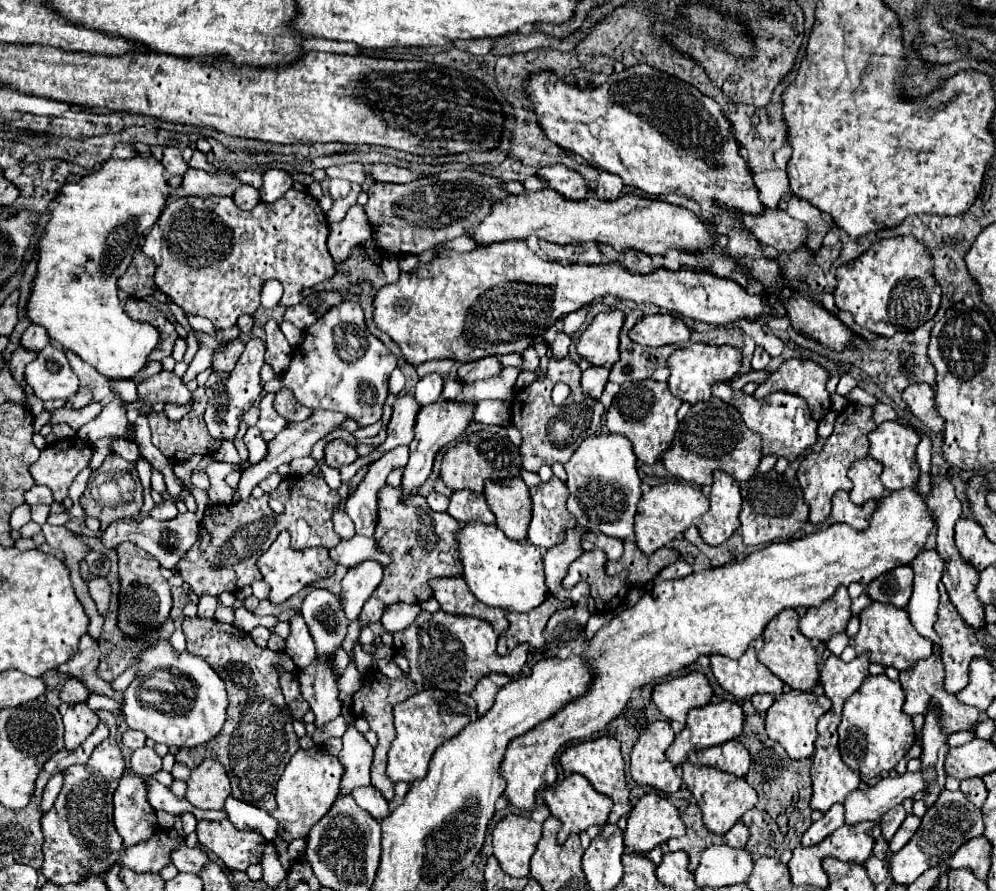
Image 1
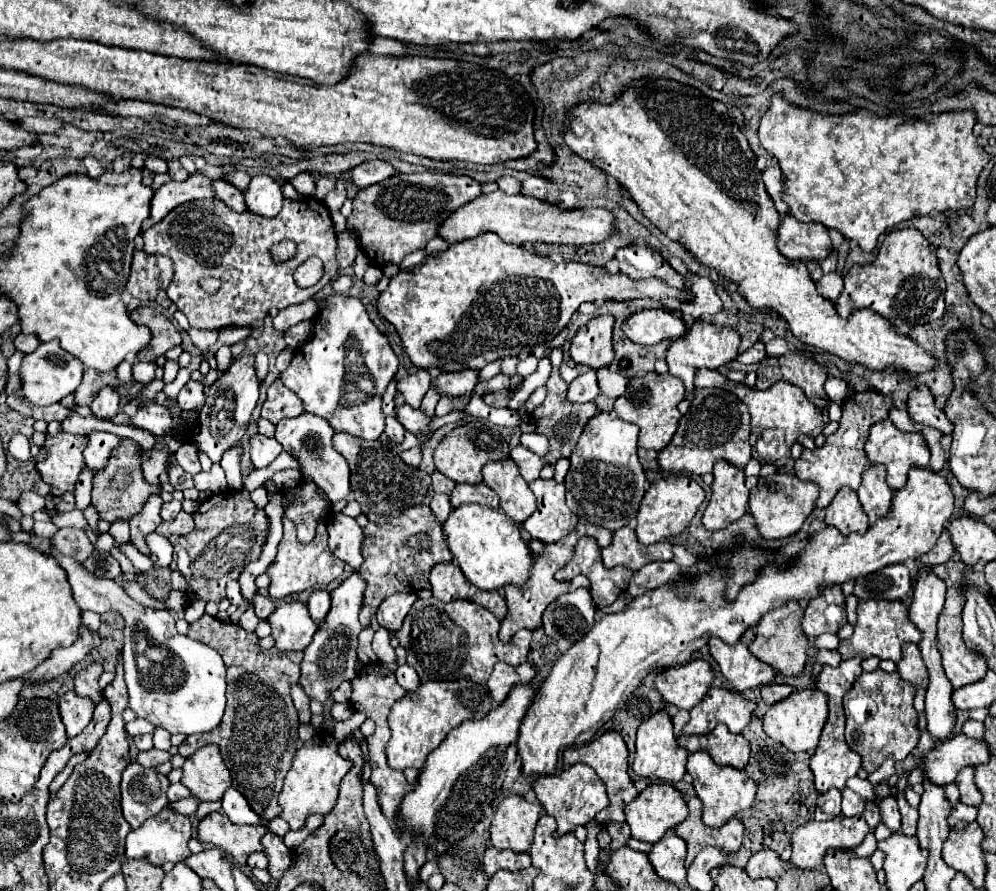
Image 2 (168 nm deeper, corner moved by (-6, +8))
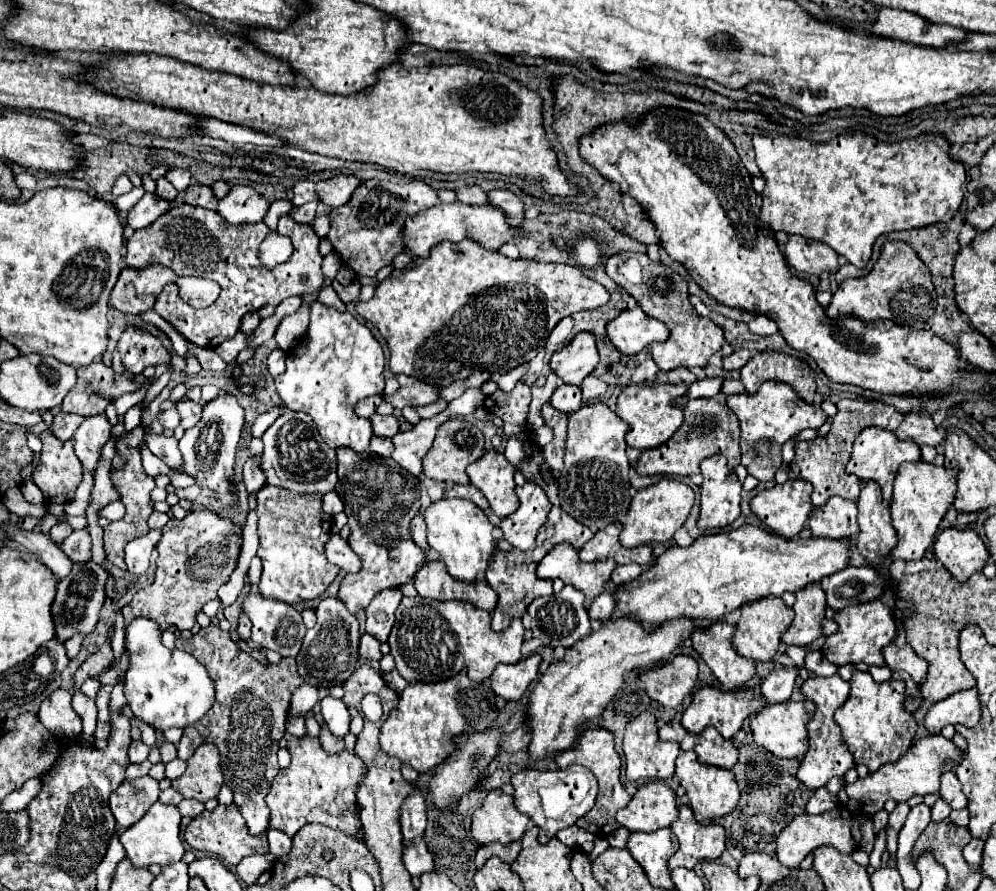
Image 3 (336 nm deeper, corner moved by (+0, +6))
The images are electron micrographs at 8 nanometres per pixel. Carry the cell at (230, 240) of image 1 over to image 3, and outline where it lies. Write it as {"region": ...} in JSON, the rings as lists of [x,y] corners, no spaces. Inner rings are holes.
{"region":[[[173,206],[151,226],[135,230],[135,234],[125,244],[125,262],[127,266],[133,266],[133,260],[139,260],[139,266],[159,262],[171,268],[177,276],[201,276],[219,282],[221,294],[209,308],[197,310],[183,302],[177,284],[167,284],[155,302],[157,314],[175,326],[185,340],[195,342],[197,346],[215,348],[237,334],[243,314],[257,312],[265,304],[277,306],[295,294],[309,296],[321,290],[325,282],[321,272],[323,256],[319,252],[321,240],[311,224],[299,224],[291,216],[279,218],[277,232],[293,240],[295,252],[285,264],[279,264],[277,268],[265,268],[257,258],[259,244],[269,236],[269,232],[271,230],[265,222],[231,226],[211,210],[203,210],[199,206]],[[303,274],[309,276],[307,282],[299,280]]]}

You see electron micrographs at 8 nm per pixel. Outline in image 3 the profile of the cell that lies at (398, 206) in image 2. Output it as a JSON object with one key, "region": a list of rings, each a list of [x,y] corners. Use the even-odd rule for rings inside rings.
{"region":[[[365,180],[351,200],[331,210],[331,244],[333,250],[347,262],[357,276],[375,276],[393,258],[405,252],[403,226],[409,216],[415,216],[439,204],[439,192],[423,180],[409,184],[393,184],[389,180]]]}

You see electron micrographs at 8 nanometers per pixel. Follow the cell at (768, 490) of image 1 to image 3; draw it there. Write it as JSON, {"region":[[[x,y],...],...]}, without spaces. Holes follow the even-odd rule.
{"region":[[[787,480],[785,484],[775,484],[773,488],[761,490],[757,496],[753,496],[751,510],[773,534],[783,538],[795,538],[803,530],[809,518],[809,512],[813,510],[809,500],[811,492],[813,492],[813,486],[807,480]]]}

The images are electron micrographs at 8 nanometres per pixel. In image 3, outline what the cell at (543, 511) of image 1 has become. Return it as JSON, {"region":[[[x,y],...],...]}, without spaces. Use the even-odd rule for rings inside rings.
{"region":[[[527,482],[525,486],[515,488],[519,496],[519,510],[507,516],[501,522],[503,538],[509,540],[519,550],[533,550],[535,538],[541,526],[547,522],[547,514],[551,512],[551,502],[545,490],[539,484]]]}

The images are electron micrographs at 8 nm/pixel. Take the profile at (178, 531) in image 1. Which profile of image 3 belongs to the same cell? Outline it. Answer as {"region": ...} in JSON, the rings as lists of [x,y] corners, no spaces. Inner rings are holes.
{"region":[[[149,530],[149,534],[145,534],[143,538],[131,540],[125,546],[125,562],[127,562],[127,570],[131,574],[137,574],[137,568],[147,568],[149,566],[151,552],[157,546],[159,538],[161,538],[159,530]]]}

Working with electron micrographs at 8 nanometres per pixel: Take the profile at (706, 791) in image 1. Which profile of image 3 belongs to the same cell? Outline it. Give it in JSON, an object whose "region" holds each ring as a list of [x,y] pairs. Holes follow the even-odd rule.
{"region":[[[693,750],[691,752],[681,752],[677,756],[675,776],[679,776],[681,786],[685,788],[687,796],[689,796],[689,804],[695,812],[697,822],[709,822],[709,820],[715,820],[715,818],[721,818],[721,816],[733,812],[739,798],[741,798],[741,790],[735,782],[735,774],[731,770],[725,770],[725,768],[699,764],[697,754]]]}

